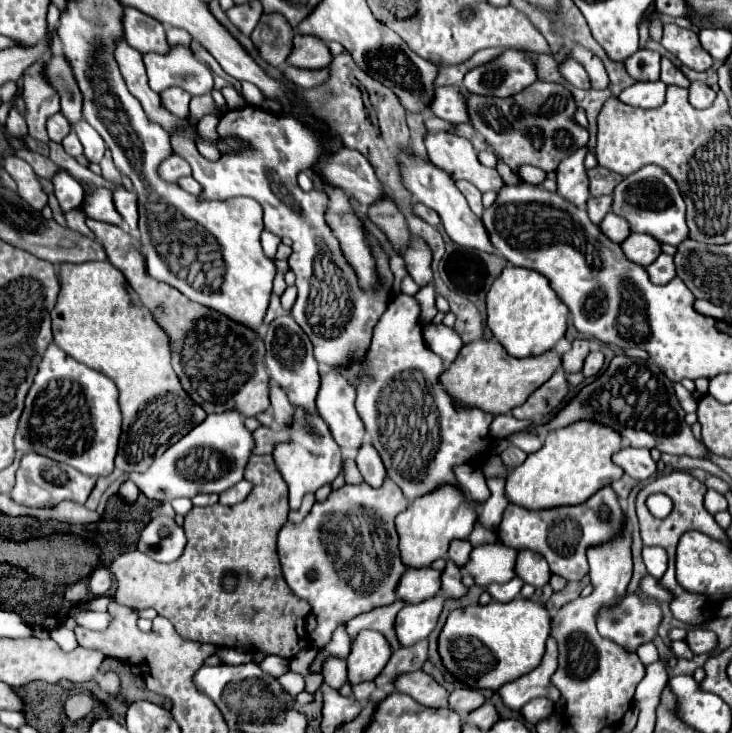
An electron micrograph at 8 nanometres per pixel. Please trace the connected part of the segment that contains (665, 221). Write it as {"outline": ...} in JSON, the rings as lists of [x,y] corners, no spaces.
{"outline":[[[646,165],[640,171],[624,177],[612,191],[612,213],[628,221],[630,233],[648,233],[660,243],[678,245],[688,237],[684,211],[686,205],[674,179],[656,165]]]}

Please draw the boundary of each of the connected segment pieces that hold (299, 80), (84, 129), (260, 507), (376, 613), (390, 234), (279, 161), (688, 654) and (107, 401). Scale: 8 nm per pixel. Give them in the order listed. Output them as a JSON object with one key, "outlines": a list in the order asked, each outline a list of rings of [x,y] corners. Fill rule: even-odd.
{"outlines":[[[[284,65],[282,67],[282,75],[284,79],[288,79],[290,83],[302,87],[302,89],[308,89],[308,87],[314,87],[314,85],[320,85],[326,81],[328,77],[328,69],[318,69],[318,71],[306,71],[306,69],[296,69],[296,67],[290,67],[290,65]]],[[[78,121],[78,125],[74,129],[76,129],[76,135],[84,147],[84,155],[88,157],[88,161],[100,163],[100,159],[104,157],[104,151],[106,151],[102,137],[86,121]]],[[[252,455],[244,469],[244,479],[252,481],[252,491],[242,503],[236,503],[232,507],[194,507],[186,515],[184,531],[188,537],[188,545],[182,557],[174,563],[152,561],[148,555],[140,551],[128,551],[116,557],[110,565],[110,571],[118,581],[118,591],[114,599],[120,605],[132,609],[156,609],[158,615],[166,617],[184,639],[212,643],[220,647],[244,647],[248,651],[262,651],[264,655],[292,659],[298,651],[310,645],[306,617],[312,609],[306,601],[298,599],[288,589],[276,555],[276,535],[288,519],[288,487],[276,471],[270,455]],[[228,573],[234,573],[238,579],[234,591],[222,589],[222,581]]],[[[396,599],[392,605],[384,605],[384,609],[372,609],[372,613],[362,613],[360,617],[354,617],[352,621],[348,621],[346,629],[350,637],[356,637],[358,631],[362,629],[374,629],[384,633],[384,637],[388,639],[392,649],[400,647],[400,641],[396,641],[396,631],[394,631],[394,619],[398,615],[398,611],[404,607],[404,601]]],[[[384,195],[384,201],[380,201],[380,205],[368,207],[366,215],[378,229],[384,231],[384,235],[392,243],[394,251],[398,255],[402,255],[402,251],[410,245],[412,235],[406,225],[406,217],[402,215],[402,211],[394,203],[394,199],[390,195]]],[[[250,105],[242,107],[242,109],[226,111],[220,117],[220,123],[218,123],[218,135],[220,137],[238,137],[250,149],[242,151],[242,153],[222,155],[216,163],[212,163],[212,161],[206,161],[198,153],[194,141],[188,135],[172,133],[174,153],[182,155],[190,163],[192,177],[202,185],[200,199],[212,201],[212,199],[228,199],[228,197],[246,195],[246,197],[256,199],[262,205],[262,209],[264,209],[264,229],[274,233],[276,237],[292,239],[292,255],[288,257],[288,265],[296,275],[296,287],[298,287],[298,299],[292,307],[292,317],[304,329],[304,333],[310,337],[310,341],[314,345],[316,361],[324,363],[328,367],[336,367],[336,369],[344,369],[346,365],[348,367],[356,365],[362,359],[362,355],[366,355],[366,351],[370,347],[370,339],[372,339],[372,329],[378,323],[380,315],[384,313],[384,309],[388,307],[390,297],[392,297],[394,277],[392,277],[390,263],[388,263],[390,255],[384,251],[380,241],[366,231],[366,239],[370,243],[370,249],[372,249],[372,255],[374,255],[374,261],[376,261],[378,285],[374,285],[370,289],[362,289],[360,281],[356,277],[356,271],[352,269],[352,265],[348,265],[348,259],[344,257],[340,243],[338,243],[336,235],[332,233],[332,227],[326,221],[328,195],[322,193],[320,189],[304,193],[296,183],[296,175],[300,171],[308,169],[310,165],[314,165],[324,155],[332,155],[334,151],[338,151],[342,147],[340,135],[330,131],[326,125],[312,125],[312,123],[306,123],[306,121],[296,119],[292,115],[272,115],[272,113],[266,113],[260,107],[250,107]]],[[[674,641],[674,643],[670,645],[670,649],[672,649],[672,653],[674,653],[678,659],[692,659],[692,657],[694,657],[692,651],[688,649],[686,641]]],[[[50,343],[38,365],[34,385],[28,391],[26,407],[18,423],[18,435],[30,443],[26,451],[72,465],[84,475],[106,477],[114,469],[120,419],[116,385],[106,375],[74,361]]]]}

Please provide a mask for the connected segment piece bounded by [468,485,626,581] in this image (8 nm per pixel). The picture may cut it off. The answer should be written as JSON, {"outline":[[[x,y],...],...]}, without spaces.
{"outline":[[[608,485],[598,493],[594,493],[582,505],[574,507],[560,507],[560,509],[532,513],[510,503],[508,509],[504,511],[504,523],[500,525],[498,533],[474,525],[474,531],[470,533],[468,539],[472,545],[494,543],[500,539],[502,543],[512,545],[514,549],[530,549],[534,553],[540,553],[548,561],[550,571],[554,575],[560,575],[568,581],[580,581],[588,573],[586,551],[590,549],[590,545],[600,545],[608,543],[610,539],[616,539],[616,535],[624,529],[624,521],[626,515],[618,501],[618,495]]]}

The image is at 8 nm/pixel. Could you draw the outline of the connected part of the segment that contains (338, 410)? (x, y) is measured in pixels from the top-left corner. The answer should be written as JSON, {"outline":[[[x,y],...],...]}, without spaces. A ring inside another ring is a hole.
{"outline":[[[334,369],[320,371],[320,393],[316,409],[328,423],[334,441],[348,451],[356,451],[364,439],[364,425],[354,409],[354,385]]]}

